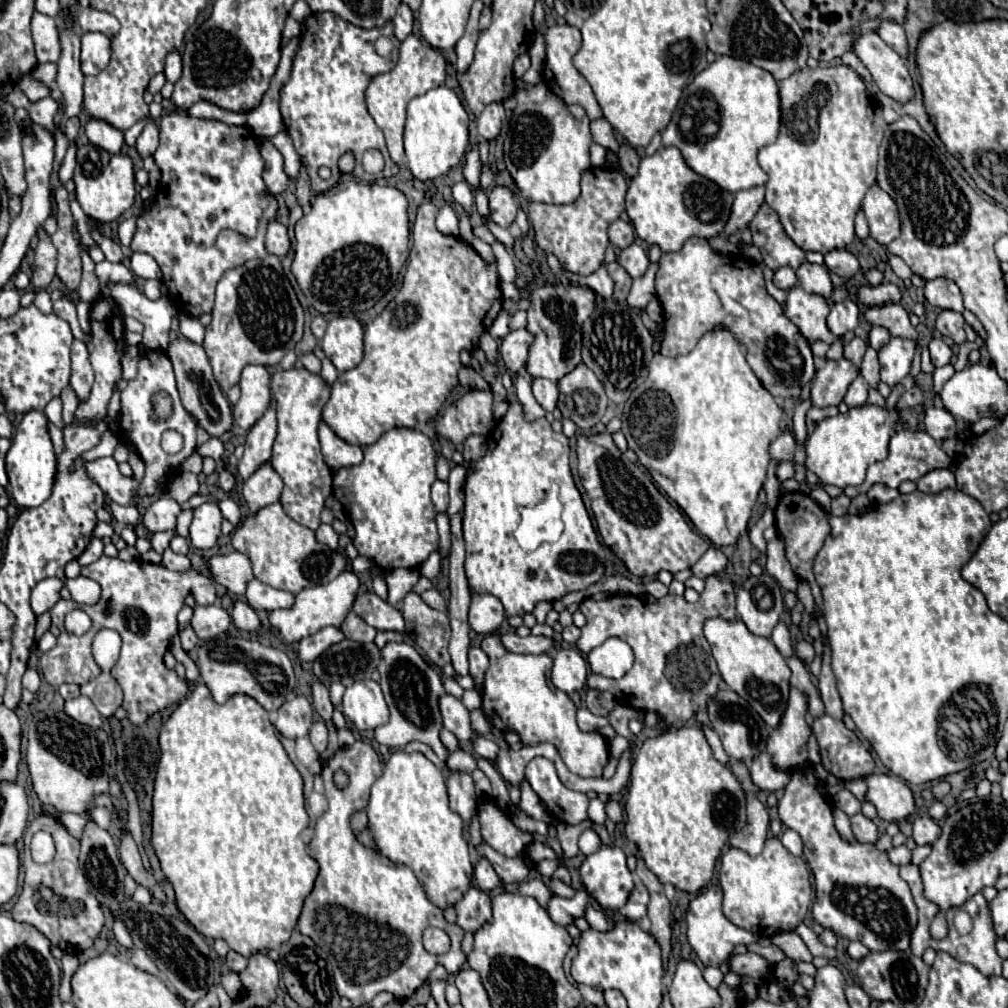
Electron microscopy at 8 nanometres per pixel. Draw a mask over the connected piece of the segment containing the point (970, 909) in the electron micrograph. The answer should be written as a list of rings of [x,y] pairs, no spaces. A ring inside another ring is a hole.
[[[977,893],[977,895],[973,895],[971,899],[967,899],[959,909],[957,907],[951,907],[951,909],[947,909],[947,913],[945,913],[945,919],[947,919],[947,937],[945,939],[933,939],[933,947],[937,945],[941,951],[945,951],[945,953],[949,953],[953,959],[957,959],[957,961],[961,961],[961,963],[965,963],[965,961],[969,961],[969,959],[983,959],[985,955],[989,955],[989,965],[973,965],[973,967],[977,967],[983,975],[1001,975],[1001,957],[997,955],[997,951],[995,951],[995,941],[997,941],[997,935],[995,935],[995,931],[993,931],[993,919],[991,919],[991,911],[989,911],[989,903],[985,901],[985,897],[981,895],[981,893]],[[957,911],[967,911],[969,915],[971,915],[971,919],[973,919],[973,931],[969,933],[969,935],[965,935],[965,937],[961,937],[957,931],[955,931],[955,927],[953,927],[953,915],[957,913]]]

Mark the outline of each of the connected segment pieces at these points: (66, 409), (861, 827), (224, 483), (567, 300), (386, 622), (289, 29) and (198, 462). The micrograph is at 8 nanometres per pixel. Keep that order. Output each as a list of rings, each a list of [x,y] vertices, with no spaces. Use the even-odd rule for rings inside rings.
[[[67,387],[61,393],[61,401],[63,401],[63,421],[65,421],[65,425],[69,425],[75,417],[75,409],[79,405],[79,399],[77,399],[75,391],[71,387]]]
[[[857,813],[851,817],[851,827],[859,843],[875,843],[879,837],[877,825],[871,819],[867,819],[863,813]]]
[[[223,469],[223,471],[219,473],[219,477],[217,477],[217,487],[223,489],[225,493],[229,493],[229,491],[235,487],[235,477],[233,477],[227,469]]]
[[[545,285],[533,289],[531,307],[527,309],[527,329],[535,333],[535,341],[529,349],[527,371],[531,377],[545,377],[559,381],[575,365],[581,363],[581,325],[595,309],[595,293],[583,287],[565,287],[565,285]]]
[[[359,593],[353,605],[353,613],[363,617],[377,631],[405,631],[405,621],[399,609],[377,597],[375,593]]]
[[[289,17],[283,29],[283,43],[287,43],[291,37],[297,37],[297,35],[301,35],[301,25],[293,17]]]
[[[195,452],[183,462],[181,465],[181,470],[184,472],[199,474],[202,472],[202,467],[202,457],[197,452]]]

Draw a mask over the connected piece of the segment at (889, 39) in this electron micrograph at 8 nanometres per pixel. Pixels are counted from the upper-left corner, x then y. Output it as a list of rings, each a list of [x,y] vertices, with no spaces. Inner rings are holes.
[[[881,21],[879,27],[879,37],[895,49],[895,53],[899,53],[903,59],[909,57],[909,47],[907,47],[907,35],[905,29],[901,25],[895,25],[891,21]]]

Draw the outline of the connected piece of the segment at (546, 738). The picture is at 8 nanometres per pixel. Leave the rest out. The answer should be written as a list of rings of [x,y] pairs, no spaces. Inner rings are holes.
[[[487,635],[481,643],[481,649],[489,657],[489,669],[485,675],[483,689],[483,713],[487,721],[499,731],[513,731],[519,735],[523,745],[551,743],[559,751],[561,759],[579,777],[601,777],[609,761],[609,743],[607,739],[595,733],[583,733],[575,723],[577,707],[571,697],[551,685],[549,675],[553,659],[547,653],[541,655],[519,655],[507,651],[497,635]]]

